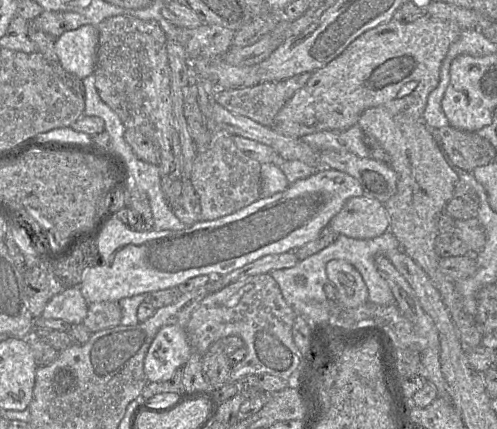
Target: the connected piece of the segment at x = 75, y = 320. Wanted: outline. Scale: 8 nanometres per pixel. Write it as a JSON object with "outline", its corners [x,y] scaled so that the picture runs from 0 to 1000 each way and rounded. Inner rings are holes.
{"outline":[[[159,667],[131,671],[99,699],[80,739],[121,744],[153,758],[167,753],[177,730],[177,711]]]}

